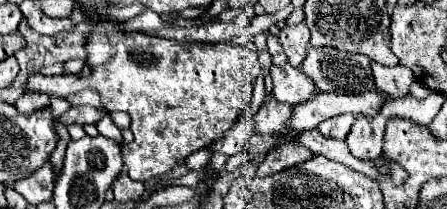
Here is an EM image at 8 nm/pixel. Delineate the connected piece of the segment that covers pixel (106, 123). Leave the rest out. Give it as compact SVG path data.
M104 110L104 116L102 116L98 122L94 122L94 124L96 124L98 132L100 132L104 138L112 138L112 140L116 140L116 142L122 142L122 132L120 132L118 126L112 122L112 116L110 116L108 110Z

